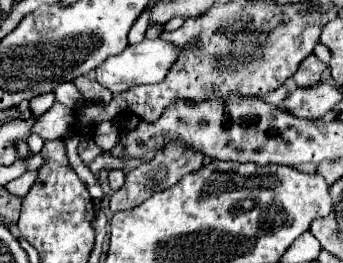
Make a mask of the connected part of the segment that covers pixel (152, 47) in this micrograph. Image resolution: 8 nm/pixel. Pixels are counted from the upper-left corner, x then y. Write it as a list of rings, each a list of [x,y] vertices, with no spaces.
[[[156,38],[156,40],[142,40],[140,44],[128,46],[122,54],[116,54],[116,56],[110,56],[108,60],[104,60],[104,64],[100,64],[94,70],[96,72],[96,82],[102,84],[104,88],[108,88],[112,94],[124,92],[124,90],[128,90],[132,86],[138,86],[138,84],[160,82],[168,74],[168,68],[176,60],[178,52],[180,50],[174,48],[174,44],[168,44],[168,42],[160,40],[160,38]]]

